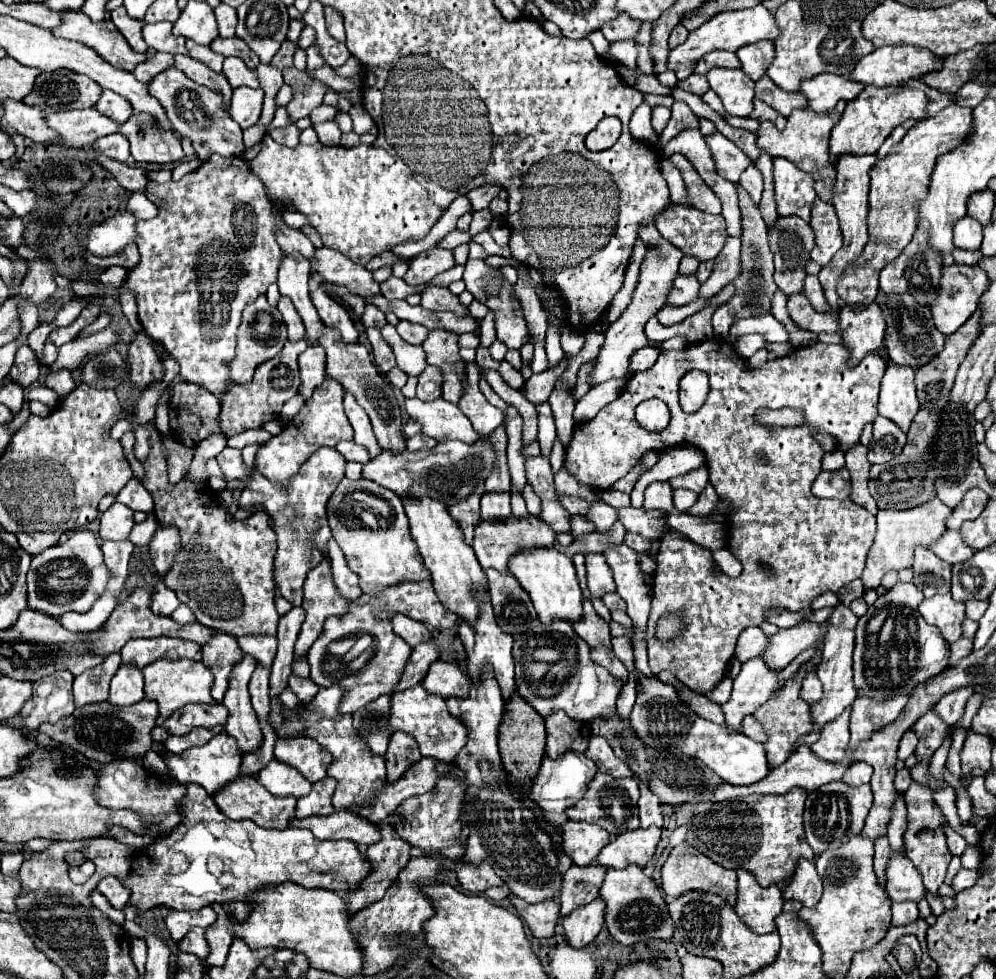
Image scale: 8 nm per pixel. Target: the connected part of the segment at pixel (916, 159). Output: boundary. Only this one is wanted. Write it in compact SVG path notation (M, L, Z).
M950 105L942 111L938 111L934 117L930 119L924 119L924 121L918 121L916 127L912 127L906 137L896 145L892 147L892 151L884 157L884 159L878 159L870 171L870 193L868 193L868 205L870 205L870 211L868 211L868 243L864 245L864 251L858 255L856 263L852 263L852 267L844 269L840 281L838 281L838 295L840 299L850 305L850 307L856 307L856 305L868 305L876 299L876 293L878 293L878 275L880 271L892 263L892 259L896 259L902 249L910 243L914 231L916 231L916 201L922 201L924 195L928 195L928 179L934 171L934 163L936 163L936 157L950 151L952 147L958 147L964 137L968 135L972 127L972 109L968 107L960 107L960 105Z

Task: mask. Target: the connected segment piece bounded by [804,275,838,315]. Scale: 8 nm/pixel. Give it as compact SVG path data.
M806 275L804 295L808 297L808 301L812 303L812 307L814 307L816 311L824 311L824 313L830 313L830 315L838 315L838 309L830 307L828 301L824 299L824 291L822 291L822 287L820 287L818 275Z

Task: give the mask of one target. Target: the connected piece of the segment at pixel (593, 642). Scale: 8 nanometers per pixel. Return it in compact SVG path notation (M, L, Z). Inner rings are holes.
M584 597L582 603L584 603L584 613L582 613L582 619L574 623L574 631L590 645L590 655L594 663L604 665L614 677L626 681L628 671L624 663L618 661L616 655L612 653L612 645L610 645L612 635L610 635L608 623L600 619L600 615L594 611L590 597Z

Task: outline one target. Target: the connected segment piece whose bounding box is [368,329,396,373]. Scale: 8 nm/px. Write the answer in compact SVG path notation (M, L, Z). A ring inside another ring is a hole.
M368 329L368 339L370 339L370 343L372 343L372 353L374 353L376 365L378 365L384 373L388 373L388 371L396 365L392 347L382 339L382 335L380 335L378 329Z

